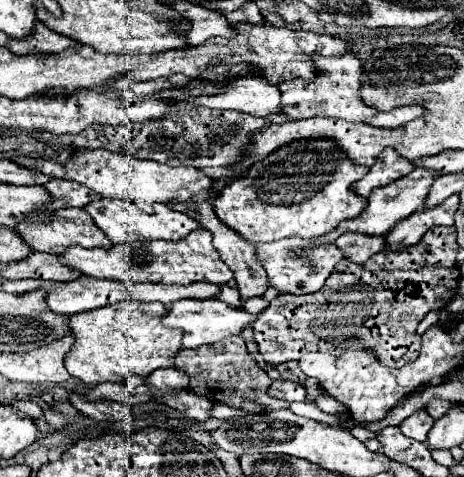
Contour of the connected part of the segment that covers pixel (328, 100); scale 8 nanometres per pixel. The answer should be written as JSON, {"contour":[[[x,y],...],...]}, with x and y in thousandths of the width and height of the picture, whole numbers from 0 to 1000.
{"contour":[[[744,113],[744,117],[679,117],[675,122],[679,143],[692,147],[696,155],[675,168],[675,172],[657,172],[649,164],[636,164],[627,172],[610,172],[601,180],[610,205],[606,205],[606,222],[610,235],[636,252],[644,247],[679,247],[679,243],[700,243],[700,247],[735,247],[748,256],[787,256],[813,268],[856,268],[869,264],[881,252],[903,247],[907,239],[916,239],[912,222],[860,222],[847,226],[843,235],[821,235],[804,222],[791,222],[778,205],[778,126],[761,113]]]}

